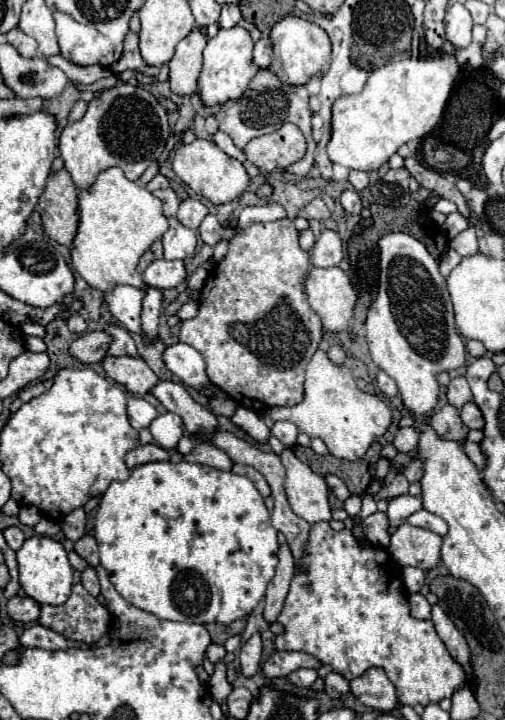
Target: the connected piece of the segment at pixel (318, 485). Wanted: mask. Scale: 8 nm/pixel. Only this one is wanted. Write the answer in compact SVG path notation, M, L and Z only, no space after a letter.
M283 450L281 462L287 470L285 490L293 512L307 520L309 524L317 524L321 520L331 520L331 508L327 500L327 484L321 476L311 472L307 464L297 460L293 450Z

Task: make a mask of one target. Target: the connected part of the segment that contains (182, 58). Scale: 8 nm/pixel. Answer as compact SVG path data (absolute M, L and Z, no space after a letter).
M193 28L177 48L175 56L169 62L169 84L171 90L179 96L191 96L197 92L197 78L201 72L201 52L207 44L207 36L201 28Z

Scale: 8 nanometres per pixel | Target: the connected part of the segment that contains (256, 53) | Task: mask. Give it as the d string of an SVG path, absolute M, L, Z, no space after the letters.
M267 36L259 38L255 42L255 50L253 50L253 62L259 66L259 68L269 68L271 64L271 40Z

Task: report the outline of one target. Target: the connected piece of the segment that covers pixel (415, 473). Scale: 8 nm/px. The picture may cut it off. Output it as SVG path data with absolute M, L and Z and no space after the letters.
M413 460L407 468L405 468L405 478L409 480L409 482L417 482L417 480L421 480L423 478L423 462L421 460Z

